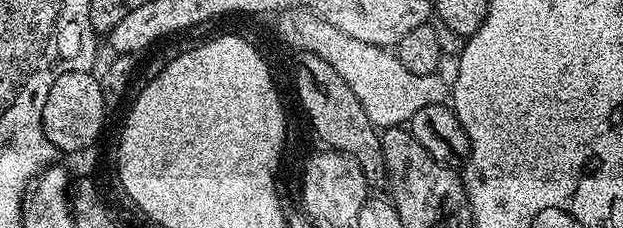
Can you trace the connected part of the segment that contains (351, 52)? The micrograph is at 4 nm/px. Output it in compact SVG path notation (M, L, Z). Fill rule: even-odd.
M325 22L313 23L310 26L309 41L312 46L316 45L314 48L321 54L322 60L333 66L347 80L349 91L353 91L353 95L357 95L361 107L365 107L365 115L369 115L371 124L380 130L406 126L411 117L417 115L417 111L421 111L421 107L438 105L444 100L445 81L443 85L442 76L439 73L413 75L413 71L408 71L390 48L373 43L361 43L350 37L348 33L343 33L337 27Z

